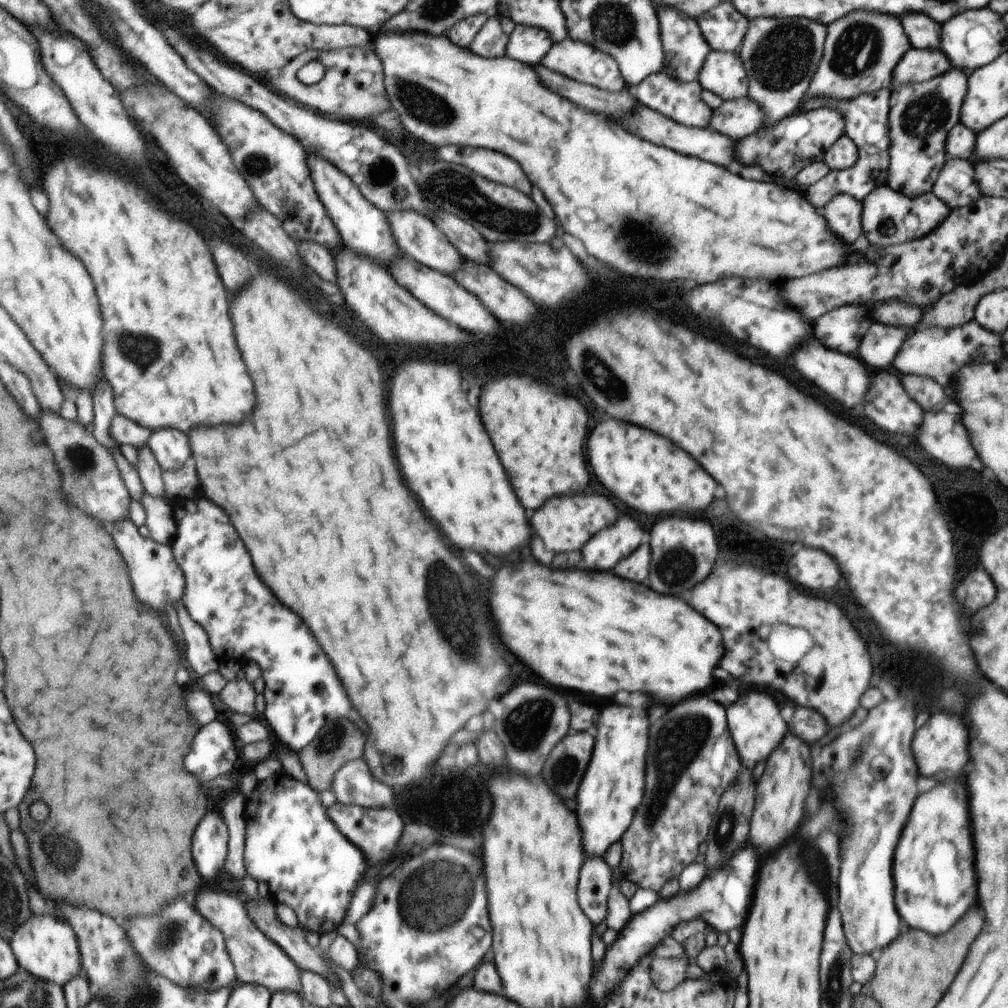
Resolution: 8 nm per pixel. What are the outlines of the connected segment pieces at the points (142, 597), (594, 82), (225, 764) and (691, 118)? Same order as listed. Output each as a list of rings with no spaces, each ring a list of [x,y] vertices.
[[[129,516],[114,523],[110,529],[115,544],[119,544],[119,550],[123,552],[123,556],[127,556],[127,566],[131,568],[131,578],[135,580],[135,592],[139,592],[139,602],[143,602],[149,610],[163,612],[169,602],[177,604],[182,600],[187,581],[178,560],[175,560],[172,545],[163,545],[152,538],[143,538]]]
[[[567,38],[561,40],[561,42],[552,43],[551,48],[547,50],[547,54],[543,56],[541,64],[549,70],[555,70],[555,72],[567,76],[571,80],[583,82],[605,92],[616,93],[625,88],[625,78],[622,76],[614,57],[607,52],[601,52],[601,50],[593,48],[591,44],[585,44],[585,42],[579,40]]]
[[[215,719],[207,724],[199,736],[195,736],[191,752],[185,756],[187,770],[191,774],[197,774],[203,780],[203,774],[209,774],[213,778],[221,774],[229,774],[235,764],[235,748],[233,748],[231,730]]]
[[[660,70],[637,84],[635,97],[640,104],[654,109],[655,112],[661,112],[663,116],[670,117],[671,120],[704,129],[708,128],[709,122],[711,122],[712,110],[701,100],[699,96],[701,90],[697,79],[691,80],[691,82],[681,82],[681,80],[671,78]]]

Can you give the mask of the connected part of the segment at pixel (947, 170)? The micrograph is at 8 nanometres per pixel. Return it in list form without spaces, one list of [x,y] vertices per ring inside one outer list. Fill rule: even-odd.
[[[946,157],[941,174],[934,183],[933,194],[950,209],[966,207],[977,202],[982,194],[973,164],[963,159]]]

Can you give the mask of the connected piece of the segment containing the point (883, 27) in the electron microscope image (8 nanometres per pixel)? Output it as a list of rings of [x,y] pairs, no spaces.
[[[851,12],[851,16],[842,16],[826,25],[825,44],[822,47],[822,60],[814,79],[804,95],[805,100],[811,98],[831,98],[831,100],[851,100],[863,93],[872,93],[881,90],[890,90],[891,72],[899,64],[899,58],[909,48],[910,38],[903,34],[901,22],[893,16],[885,16],[879,12]]]

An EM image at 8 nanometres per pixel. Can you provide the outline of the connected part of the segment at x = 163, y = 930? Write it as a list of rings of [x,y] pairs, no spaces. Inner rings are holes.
[[[187,898],[175,900],[163,914],[133,918],[129,938],[135,952],[149,966],[149,970],[170,978],[183,988],[203,988],[217,992],[220,988],[227,988],[238,982],[234,960],[223,932],[199,914],[199,910]]]

